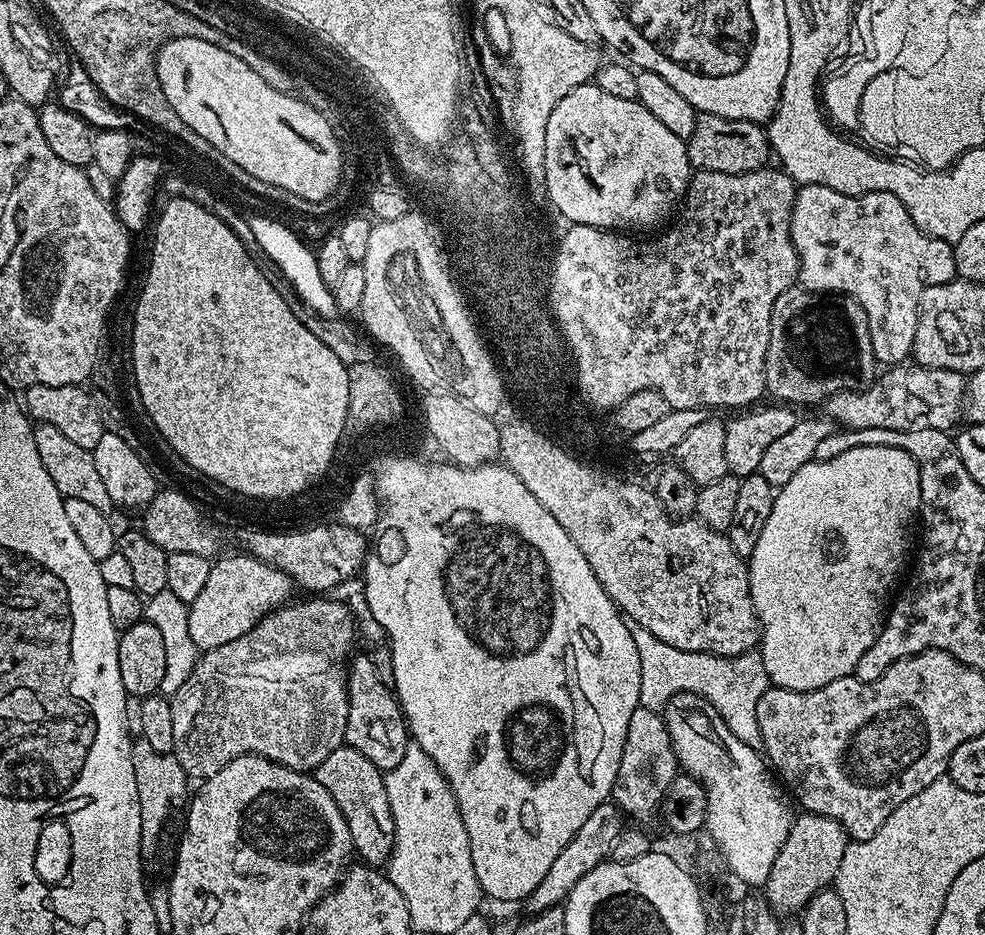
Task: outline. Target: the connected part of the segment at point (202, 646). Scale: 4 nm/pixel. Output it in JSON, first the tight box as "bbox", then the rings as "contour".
{"bbox":[188,555,294,653],"contour":[[[221,555],[213,563],[202,594],[188,605],[190,638],[201,653],[226,646],[226,642],[234,642],[234,638],[242,638],[242,634],[249,632],[272,609],[283,608],[293,599],[294,585],[286,573],[256,556],[239,555]]]}

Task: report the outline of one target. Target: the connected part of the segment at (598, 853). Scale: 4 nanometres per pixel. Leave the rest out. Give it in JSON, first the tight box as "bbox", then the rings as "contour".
{"bbox":[527,802,626,913],"contour":[[[615,802],[599,804],[594,810],[594,814],[590,814],[590,818],[586,818],[586,822],[582,822],[578,834],[574,834],[574,838],[570,838],[570,842],[566,842],[562,854],[558,854],[558,858],[554,858],[546,878],[542,878],[542,882],[538,882],[538,886],[528,896],[527,911],[529,913],[541,912],[547,908],[563,905],[570,890],[574,890],[576,883],[586,874],[590,874],[590,870],[594,870],[611,857],[614,842],[624,833],[625,827],[626,817]]]}

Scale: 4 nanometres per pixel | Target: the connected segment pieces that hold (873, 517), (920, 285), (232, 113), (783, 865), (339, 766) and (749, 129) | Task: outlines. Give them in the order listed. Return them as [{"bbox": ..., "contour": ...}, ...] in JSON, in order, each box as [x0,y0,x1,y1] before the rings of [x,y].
[{"bbox":[747,444,920,692],"contour":[[[881,444],[858,446],[846,450],[846,454],[838,454],[838,458],[829,460],[811,460],[790,482],[786,482],[775,493],[770,510],[770,518],[766,518],[766,526],[762,526],[762,534],[754,545],[754,554],[747,557],[748,577],[750,578],[750,598],[754,602],[756,619],[760,621],[760,642],[758,651],[765,663],[766,674],[777,688],[785,688],[791,692],[818,690],[826,686],[826,682],[834,682],[843,676],[855,673],[858,658],[874,646],[884,627],[886,609],[894,596],[897,587],[896,579],[904,568],[904,559],[908,556],[908,547],[912,544],[912,527],[917,527],[920,516],[920,466],[911,452],[901,448],[891,448]]]},{"bbox":[790,184,956,366],"contour":[[[806,184],[796,189],[796,201],[790,218],[790,234],[800,259],[799,287],[809,292],[849,296],[866,310],[870,326],[870,342],[877,361],[884,366],[900,366],[912,356],[914,330],[918,326],[918,310],[922,290],[947,284],[956,276],[953,245],[946,240],[927,236],[914,226],[914,218],[889,192],[867,192],[861,196],[842,194],[830,186]]]},{"bbox":[156,36,344,201],"contour":[[[175,36],[160,45],[156,54],[156,73],[166,94],[166,102],[187,120],[191,130],[210,142],[231,162],[236,162],[254,178],[280,186],[301,198],[325,201],[336,191],[344,173],[344,155],[330,122],[299,97],[288,96],[264,82],[242,58],[234,58],[222,46],[193,36]]]},{"bbox":[762,811,850,914],"contour":[[[801,811],[792,821],[792,829],[782,842],[782,850],[778,850],[778,858],[774,858],[774,866],[770,866],[768,880],[762,885],[762,894],[768,900],[768,905],[776,914],[799,913],[813,898],[817,892],[825,891],[835,881],[838,874],[838,866],[842,866],[842,854],[846,854],[850,843],[850,837],[844,827],[834,818],[819,816],[813,812]]]},{"bbox":[314,746,394,866],"contour":[[[345,746],[322,758],[314,775],[319,784],[326,786],[330,798],[338,802],[342,818],[346,818],[346,826],[350,826],[355,855],[360,855],[368,866],[387,865],[394,850],[394,814],[390,814],[390,798],[386,798],[381,768],[374,766],[366,754],[358,754],[358,750]]]},{"bbox":[686,112,770,174],"contour":[[[709,112],[699,113],[694,122],[694,134],[690,134],[686,143],[689,165],[701,172],[746,174],[747,172],[757,172],[770,160],[767,131],[761,125],[749,120],[722,118],[718,114]]]}]

